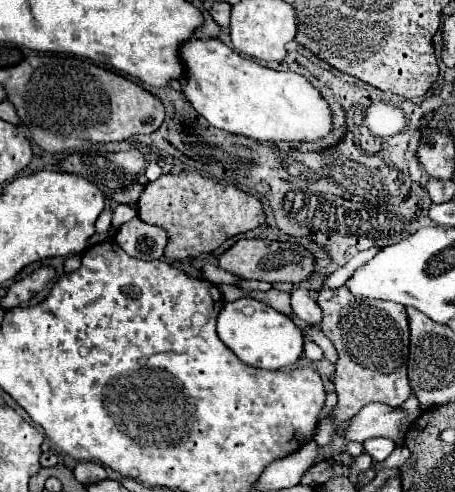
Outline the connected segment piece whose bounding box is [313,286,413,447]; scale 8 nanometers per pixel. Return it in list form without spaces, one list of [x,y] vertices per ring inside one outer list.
[[[345,286],[339,290],[319,290],[317,304],[323,310],[321,330],[333,342],[339,356],[333,380],[339,402],[329,417],[319,420],[313,436],[313,440],[323,447],[331,442],[331,436],[337,432],[339,424],[351,420],[365,404],[381,402],[399,408],[413,392],[407,380],[409,326],[401,304],[355,298]]]

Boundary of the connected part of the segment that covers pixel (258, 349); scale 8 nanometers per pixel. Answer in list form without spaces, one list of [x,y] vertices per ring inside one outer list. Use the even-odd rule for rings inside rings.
[[[241,298],[235,302],[227,302],[217,318],[217,334],[225,342],[225,346],[247,366],[263,368],[263,370],[281,370],[287,366],[293,366],[301,352],[303,352],[303,332],[293,324],[293,320],[271,306]],[[245,306],[251,306],[255,312],[247,316],[243,310]]]

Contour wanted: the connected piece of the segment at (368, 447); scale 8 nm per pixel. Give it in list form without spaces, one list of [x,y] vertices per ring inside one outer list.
[[[369,438],[363,442],[363,448],[375,462],[383,462],[393,452],[395,444],[387,438]]]

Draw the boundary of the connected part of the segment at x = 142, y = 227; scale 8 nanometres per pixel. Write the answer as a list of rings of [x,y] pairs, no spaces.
[[[133,218],[117,230],[115,242],[133,258],[159,260],[169,242],[169,234],[159,226],[149,226],[139,218]]]

